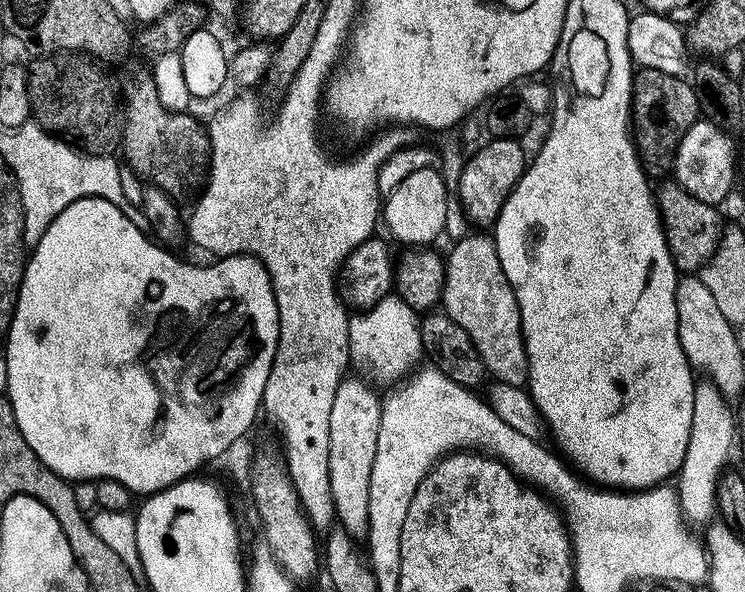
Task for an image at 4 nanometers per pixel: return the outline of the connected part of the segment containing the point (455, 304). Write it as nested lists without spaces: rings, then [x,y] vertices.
[[[476,230],[455,241],[451,247],[444,262],[443,311],[466,330],[493,381],[524,388],[528,383],[524,331],[516,295],[502,270],[502,262],[498,262],[495,239]]]

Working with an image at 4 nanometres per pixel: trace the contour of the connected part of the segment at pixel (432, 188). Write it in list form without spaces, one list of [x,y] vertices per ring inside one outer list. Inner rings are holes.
[[[435,167],[415,170],[408,178],[387,193],[382,204],[382,224],[396,240],[408,244],[404,246],[428,246],[441,238],[446,222],[447,204],[450,201],[450,188]]]

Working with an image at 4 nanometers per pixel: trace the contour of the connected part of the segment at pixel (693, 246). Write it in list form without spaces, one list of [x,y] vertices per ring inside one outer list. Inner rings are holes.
[[[664,178],[659,184],[654,192],[656,208],[660,212],[664,237],[672,261],[676,264],[676,271],[680,274],[699,273],[704,263],[716,253],[716,247],[720,245],[722,223],[720,224],[720,216],[716,213],[719,211],[706,202],[698,202],[698,198],[690,195],[681,184],[676,183],[675,179]]]

